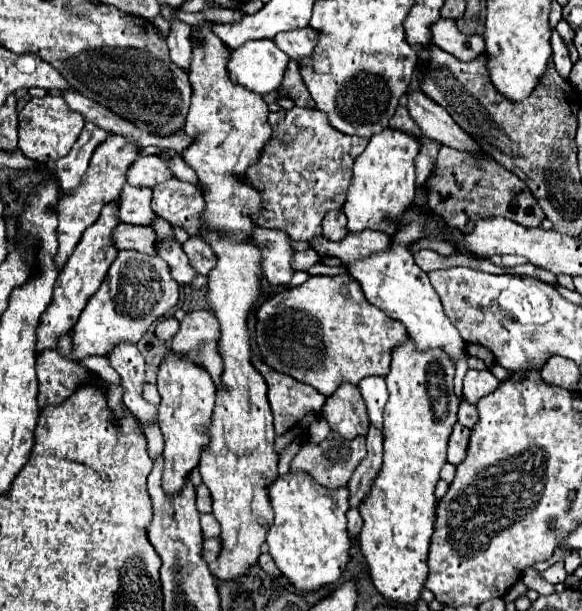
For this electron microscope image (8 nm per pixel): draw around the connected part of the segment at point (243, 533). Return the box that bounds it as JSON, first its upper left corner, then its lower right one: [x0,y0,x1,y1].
[182,20,278,580]

